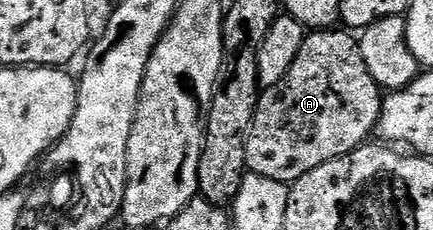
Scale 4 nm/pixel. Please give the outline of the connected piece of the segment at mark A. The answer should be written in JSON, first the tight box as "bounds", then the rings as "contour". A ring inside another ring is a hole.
{"bounds":[246,31,383,184],"contour":[[[311,31],[304,46],[300,46],[300,54],[296,54],[296,62],[292,62],[292,70],[288,70],[279,84],[259,95],[250,130],[246,134],[246,166],[250,172],[260,174],[260,178],[295,184],[304,178],[304,174],[316,170],[316,166],[324,166],[324,162],[355,152],[375,135],[382,113],[383,89],[373,80],[364,64],[359,41],[349,31],[338,31]]]}

